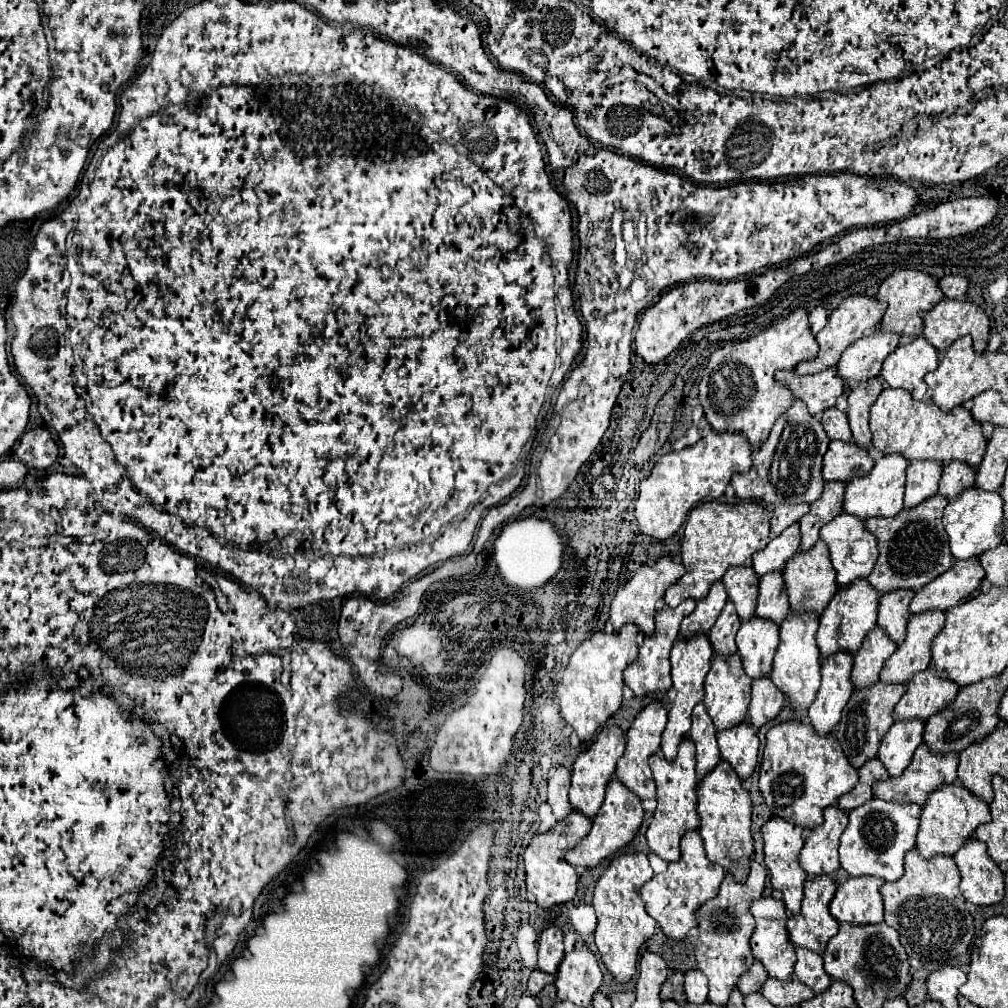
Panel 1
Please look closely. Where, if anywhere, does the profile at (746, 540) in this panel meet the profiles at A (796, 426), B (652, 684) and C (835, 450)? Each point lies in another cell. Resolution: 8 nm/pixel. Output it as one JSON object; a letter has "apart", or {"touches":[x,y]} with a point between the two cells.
{"A":{"touches":[752,501]},"B":{"touches":[682,602]},"C":"apart"}

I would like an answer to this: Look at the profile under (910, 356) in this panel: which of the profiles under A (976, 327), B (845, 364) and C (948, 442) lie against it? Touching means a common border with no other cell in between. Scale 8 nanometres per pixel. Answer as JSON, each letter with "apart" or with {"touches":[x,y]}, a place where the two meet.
{"A":{"touches":[930,343]},"B":{"touches":[885,359]},"C":{"touches":[909,393]}}

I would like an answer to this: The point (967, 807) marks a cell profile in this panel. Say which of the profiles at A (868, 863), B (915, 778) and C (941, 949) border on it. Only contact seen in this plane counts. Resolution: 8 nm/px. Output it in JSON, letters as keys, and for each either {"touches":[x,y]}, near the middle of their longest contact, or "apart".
{"A":{"touches":[918,827]},"B":{"touches":[935,790]},"C":{"touches":[932,856]}}

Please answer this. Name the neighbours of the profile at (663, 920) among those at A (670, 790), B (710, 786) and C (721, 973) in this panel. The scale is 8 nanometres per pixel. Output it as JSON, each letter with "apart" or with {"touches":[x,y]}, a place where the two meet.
{"A":{"touches":[679,845]},"B":{"touches":[706,854]},"C":{"touches":[708,900]}}

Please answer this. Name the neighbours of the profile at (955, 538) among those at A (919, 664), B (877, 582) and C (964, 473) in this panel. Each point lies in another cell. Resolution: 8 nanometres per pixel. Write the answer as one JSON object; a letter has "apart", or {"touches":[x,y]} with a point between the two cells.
{"A":"apart","B":{"touches":[946,532]},"C":{"touches":[960,491]}}

